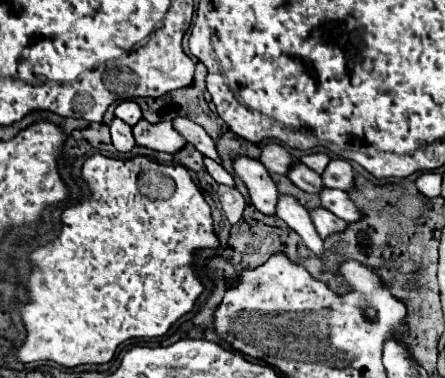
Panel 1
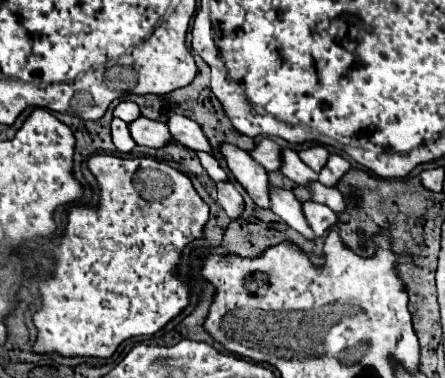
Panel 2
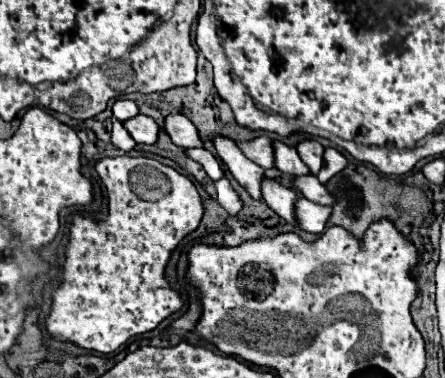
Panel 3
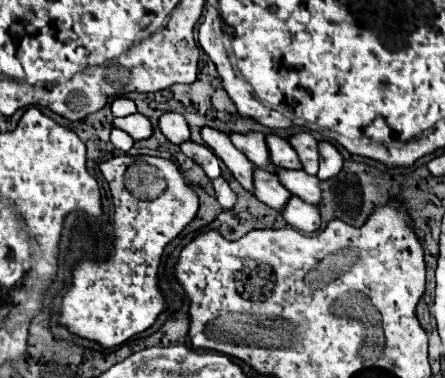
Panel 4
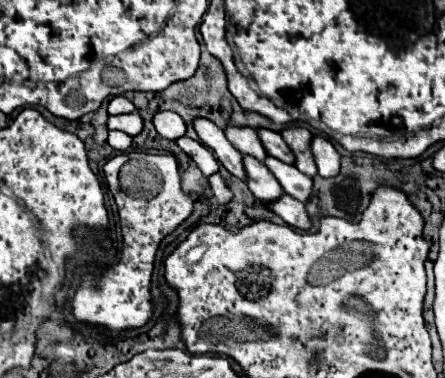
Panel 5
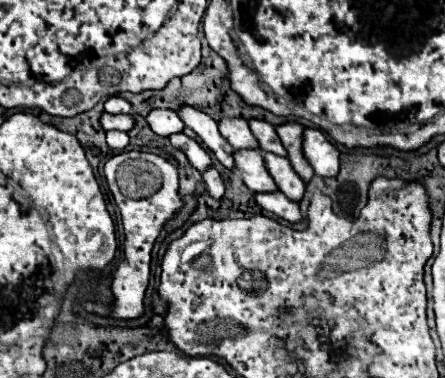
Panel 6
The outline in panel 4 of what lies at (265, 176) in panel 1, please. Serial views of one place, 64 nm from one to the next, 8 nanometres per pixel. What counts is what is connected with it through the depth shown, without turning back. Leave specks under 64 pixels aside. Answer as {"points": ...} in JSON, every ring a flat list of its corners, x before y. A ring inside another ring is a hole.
{"points":[[202,128,202,138,214,150,214,154,228,166,228,170,242,184,242,188,252,192,254,188,252,176,254,176,256,166,228,140,224,132,218,132,214,128]]}

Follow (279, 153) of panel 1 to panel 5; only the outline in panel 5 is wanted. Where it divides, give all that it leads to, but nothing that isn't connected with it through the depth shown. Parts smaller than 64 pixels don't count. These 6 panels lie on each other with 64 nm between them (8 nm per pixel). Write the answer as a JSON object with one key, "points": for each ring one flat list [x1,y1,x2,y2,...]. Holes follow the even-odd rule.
{"points":[[228,126,224,130,226,138,232,142,234,148,238,148,242,154,252,156,256,160,264,160,266,158,266,150,260,142,260,136,256,134,254,128,236,128,236,126]]}

